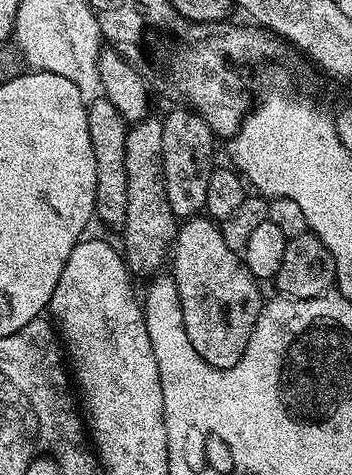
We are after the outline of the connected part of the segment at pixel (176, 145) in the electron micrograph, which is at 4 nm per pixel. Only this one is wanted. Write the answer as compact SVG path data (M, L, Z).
M177 108L169 115L161 118L163 128L163 180L167 188L167 200L171 204L171 212L178 220L198 217L205 209L207 200L207 180L211 180L211 172L215 169L213 162L213 142L215 135L213 129L196 112L188 108Z

